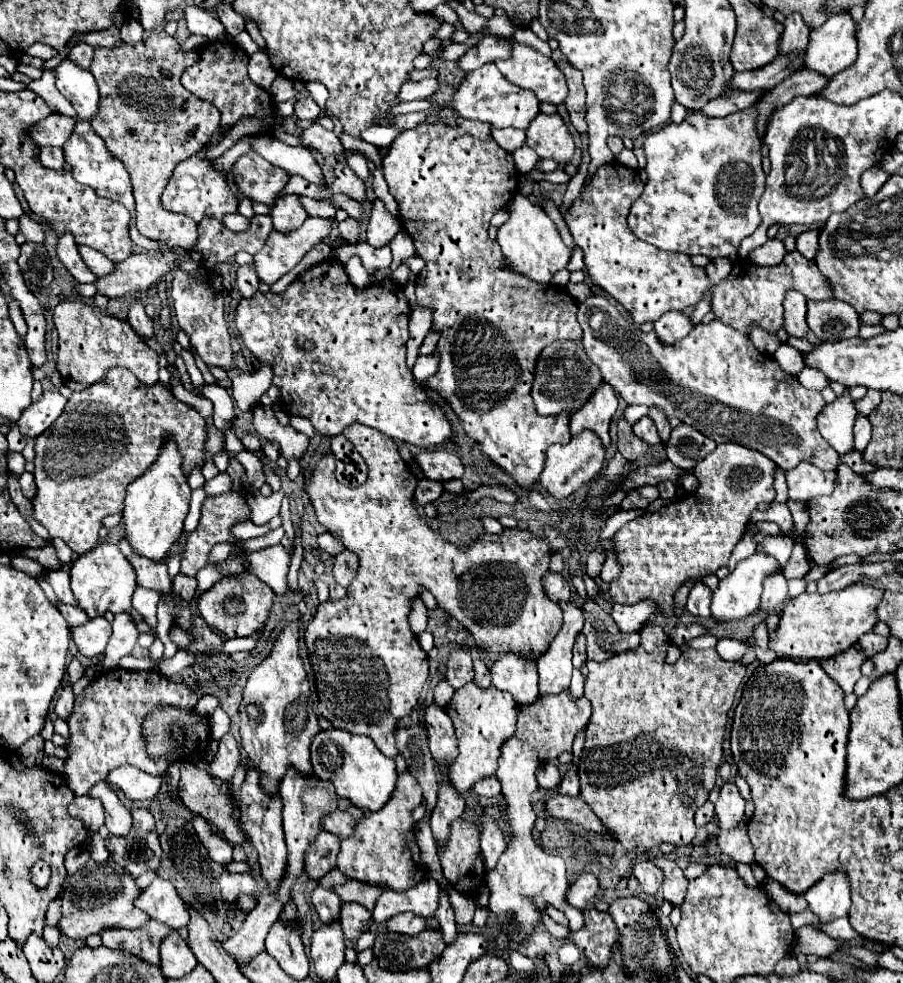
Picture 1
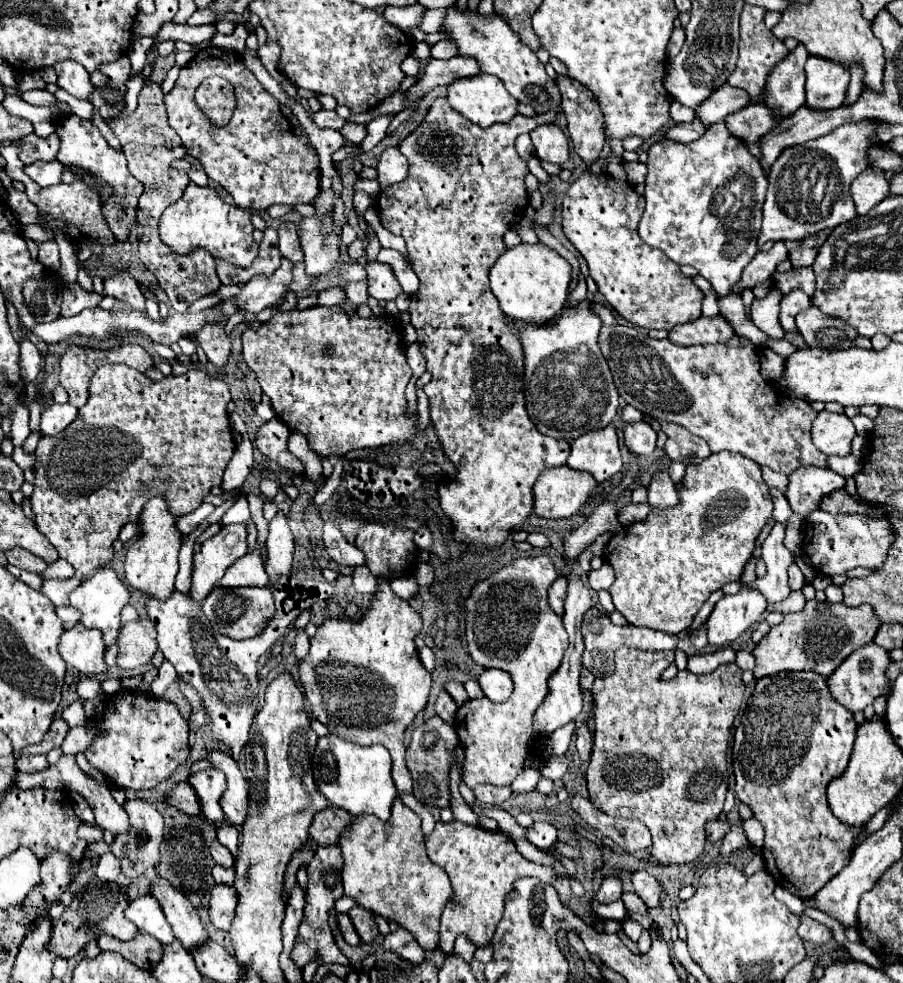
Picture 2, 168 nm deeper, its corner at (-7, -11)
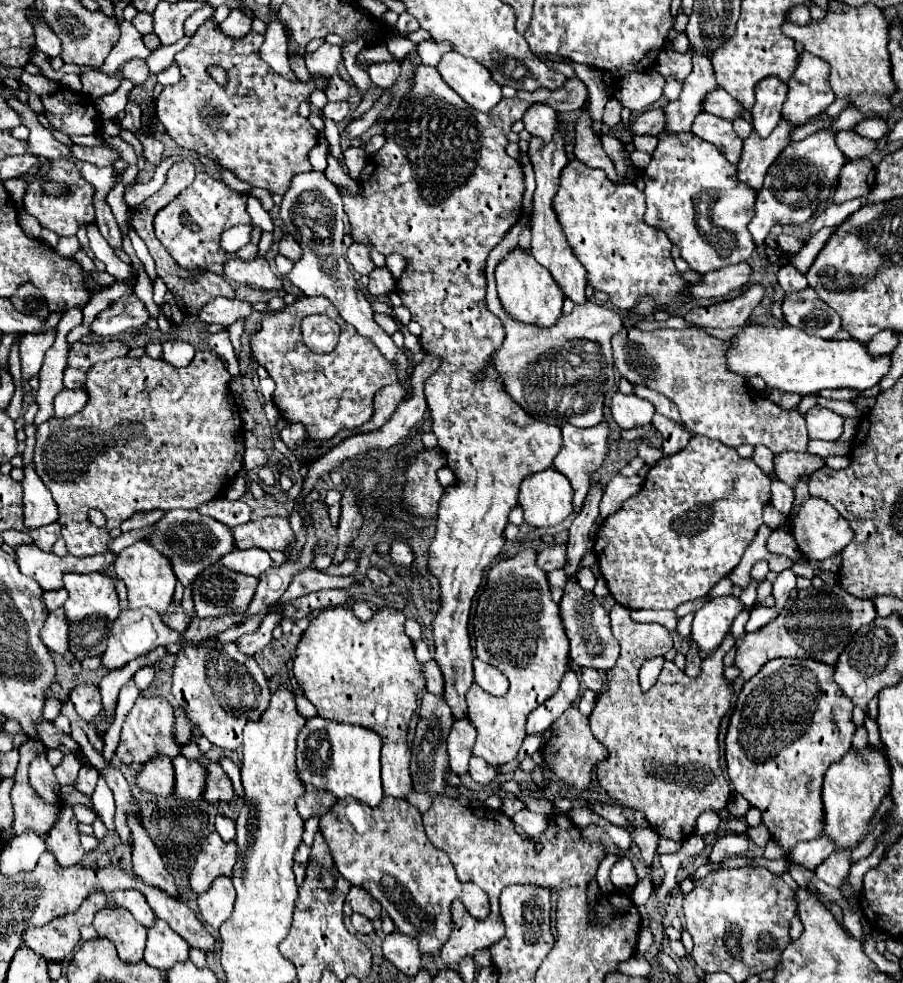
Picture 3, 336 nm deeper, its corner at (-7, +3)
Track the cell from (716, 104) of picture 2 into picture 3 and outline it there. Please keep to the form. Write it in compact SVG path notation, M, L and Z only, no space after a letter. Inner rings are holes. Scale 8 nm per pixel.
M692 50L692 72L684 82L680 98L664 106L664 132L678 134L688 132L692 118L700 112L700 102L708 90L716 90L716 78L710 58Z

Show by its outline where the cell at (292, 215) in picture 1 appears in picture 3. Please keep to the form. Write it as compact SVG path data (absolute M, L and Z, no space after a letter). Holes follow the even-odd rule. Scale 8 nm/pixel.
M286 234L278 246L280 246L280 254L286 256L290 262L298 262L302 258L302 248L290 234Z

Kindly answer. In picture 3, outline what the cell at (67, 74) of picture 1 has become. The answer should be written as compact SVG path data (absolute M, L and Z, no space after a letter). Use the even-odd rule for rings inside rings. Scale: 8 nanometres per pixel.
M28 10L26 12L28 22L34 26L34 34L36 34L36 48L40 52L44 52L46 56L58 56L62 46L60 46L60 38L56 38L56 34L50 30L50 26L40 18L40 14L36 10Z

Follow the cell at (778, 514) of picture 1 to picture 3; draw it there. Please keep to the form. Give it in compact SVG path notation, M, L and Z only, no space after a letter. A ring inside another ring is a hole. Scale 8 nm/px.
M754 446L754 454L752 454L752 460L762 468L762 472L772 480L772 478L776 478L774 476L774 466L772 466L772 458L774 458L774 454L766 448L766 446Z

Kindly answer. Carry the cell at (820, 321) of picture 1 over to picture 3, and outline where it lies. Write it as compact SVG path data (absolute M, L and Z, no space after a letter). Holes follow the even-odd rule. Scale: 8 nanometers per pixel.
M810 286L788 294L782 304L782 312L790 326L802 328L810 336L832 338L840 330L840 316L828 308Z

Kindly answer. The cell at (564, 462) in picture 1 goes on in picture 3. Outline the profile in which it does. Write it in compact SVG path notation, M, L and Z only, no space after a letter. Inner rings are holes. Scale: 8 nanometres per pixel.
M558 470L536 472L520 484L518 504L532 528L556 526L572 514L572 486Z

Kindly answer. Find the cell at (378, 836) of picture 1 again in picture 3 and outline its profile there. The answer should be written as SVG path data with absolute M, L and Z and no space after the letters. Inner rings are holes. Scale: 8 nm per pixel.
M384 796L374 808L354 798L338 800L320 818L320 832L338 872L350 884L370 892L394 920L400 934L420 940L420 954L434 956L450 938L450 904L454 898L462 898L474 918L488 916L488 896L484 890L456 878L450 858L428 842L422 814L404 798Z

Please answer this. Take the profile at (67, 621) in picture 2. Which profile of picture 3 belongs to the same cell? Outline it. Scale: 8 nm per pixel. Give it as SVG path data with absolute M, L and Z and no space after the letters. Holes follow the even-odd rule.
M60 588L60 590L50 590L50 592L44 592L44 594L42 594L42 600L44 600L44 604L46 604L46 608L48 608L50 612L56 610L56 608L60 608L66 598L68 598L68 594L66 594L64 588Z

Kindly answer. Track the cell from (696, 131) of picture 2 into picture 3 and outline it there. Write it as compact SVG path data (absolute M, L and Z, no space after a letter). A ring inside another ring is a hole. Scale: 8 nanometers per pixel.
M662 108L646 110L638 118L630 120L630 124L624 126L624 128L630 134L652 134L652 136L658 136L662 132L662 128L664 128L664 112L662 112Z

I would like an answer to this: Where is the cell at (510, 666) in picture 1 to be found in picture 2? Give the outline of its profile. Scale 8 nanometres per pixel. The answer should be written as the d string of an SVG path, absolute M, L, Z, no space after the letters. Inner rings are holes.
M498 668L484 670L480 676L480 686L482 686L486 698L490 698L492 702L508 700L512 696L512 688L514 688L508 672L498 670Z

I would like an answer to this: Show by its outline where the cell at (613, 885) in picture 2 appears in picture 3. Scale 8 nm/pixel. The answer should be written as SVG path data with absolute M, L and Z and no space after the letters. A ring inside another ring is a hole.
M620 856L620 860L618 860L618 862L614 864L614 868L612 868L610 880L612 880L612 884L616 886L616 890L620 890L620 892L630 892L630 890L636 886L638 876L636 876L636 870L634 870L630 858Z

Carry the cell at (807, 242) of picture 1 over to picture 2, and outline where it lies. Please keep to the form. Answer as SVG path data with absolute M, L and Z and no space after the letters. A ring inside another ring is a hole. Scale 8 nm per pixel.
M796 248L790 252L788 258L794 264L794 268L800 268L800 266L812 266L816 260L816 254L818 254L816 248Z

